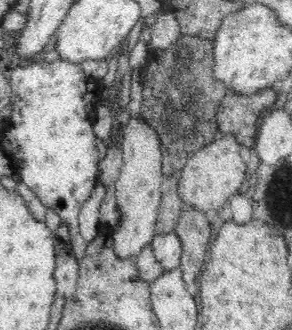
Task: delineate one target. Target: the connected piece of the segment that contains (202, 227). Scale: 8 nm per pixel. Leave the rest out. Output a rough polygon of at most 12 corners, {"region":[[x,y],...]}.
{"region":[[185,208],[174,234],[181,241],[184,284],[199,295],[195,277],[211,239],[205,212]]}

